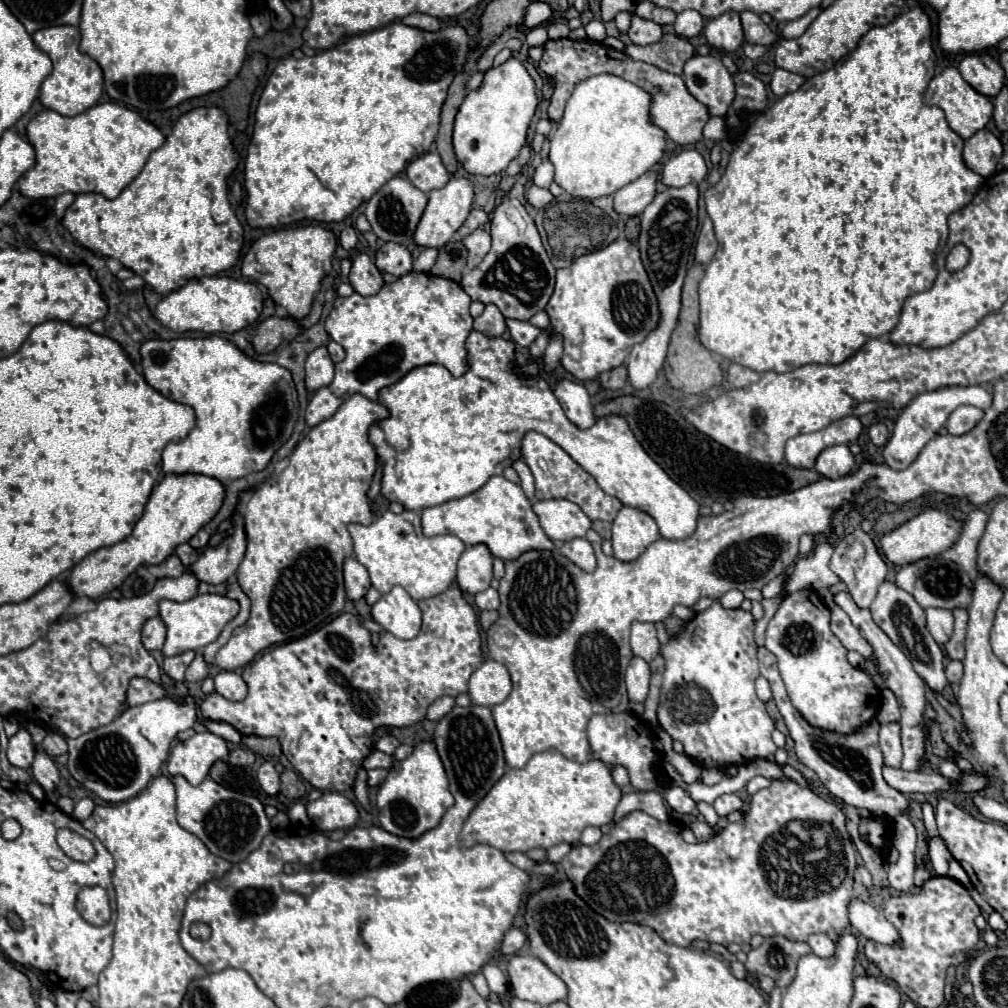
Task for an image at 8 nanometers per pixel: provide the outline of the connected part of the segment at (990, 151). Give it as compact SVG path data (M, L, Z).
M980 130L972 138L966 140L964 162L976 174L988 178L988 176L994 174L1002 152L1004 152L1002 142L992 132L990 130Z

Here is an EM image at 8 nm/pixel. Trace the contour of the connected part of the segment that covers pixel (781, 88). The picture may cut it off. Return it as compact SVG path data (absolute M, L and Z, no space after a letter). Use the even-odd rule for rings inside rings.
M776 68L774 74L772 74L770 88L772 88L772 92L774 92L776 96L784 96L784 94L788 94L788 92L798 90L802 84L804 84L804 76L792 74L792 72L782 70L782 68Z

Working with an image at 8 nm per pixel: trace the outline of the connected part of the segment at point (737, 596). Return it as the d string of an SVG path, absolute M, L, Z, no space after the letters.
M730 590L720 598L720 604L724 608L738 608L744 602L744 594L740 590Z

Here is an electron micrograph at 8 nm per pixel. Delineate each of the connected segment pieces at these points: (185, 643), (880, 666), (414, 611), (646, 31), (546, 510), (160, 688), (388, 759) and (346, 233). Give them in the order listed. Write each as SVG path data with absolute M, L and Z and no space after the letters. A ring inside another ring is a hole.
M198 594L192 600L186 602L174 602L174 600L162 600L160 602L160 618L164 620L168 634L164 642L164 656L182 654L184 650L198 652L206 644L214 642L222 628L240 612L238 600L232 600L224 594Z
M838 592L836 594L836 604L850 616L852 624L862 632L862 636L866 638L866 642L872 646L872 658L866 660L864 664L864 672L874 680L876 688L881 690L894 690L898 700L901 717L901 743L904 748L904 758L902 758L902 770L920 770L922 766L926 766L926 762L920 758L920 754L924 754L924 726L920 726L920 718L924 712L924 702L926 702L926 690L924 690L924 680L914 672L912 664L908 662L906 654L872 622L872 616L868 614L868 610L860 610L854 602L852 596L848 592Z
M394 586L372 606L372 618L402 640L416 638L422 626L420 608L402 586Z
M632 14L632 26L628 30L628 36L634 44L646 46L646 44L658 42L662 38L662 26L652 20L640 18L638 14Z
M538 500L532 504L540 526L550 540L572 540L586 536L590 528L590 518L568 500Z
M132 678L130 686L128 686L128 694L126 694L126 706L138 706L144 702L152 702L152 700L160 700L166 696L166 688L164 684L156 684L148 678Z
M372 750L370 752L370 756L366 756L366 760L364 760L364 768L366 770L372 770L372 768L390 768L392 766L392 756L388 756L388 754L380 754L378 750Z
M346 226L346 228L342 230L342 234L340 234L340 244L342 244L342 248L344 248L344 250L350 250L350 248L356 246L356 242L358 242L356 230L354 230L352 226Z

